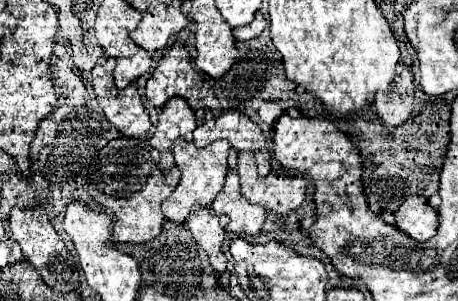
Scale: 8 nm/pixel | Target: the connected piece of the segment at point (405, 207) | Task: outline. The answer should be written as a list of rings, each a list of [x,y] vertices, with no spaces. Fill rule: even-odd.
[[[408,196],[402,206],[394,212],[396,226],[410,238],[424,242],[430,240],[438,230],[438,214],[420,196]]]

